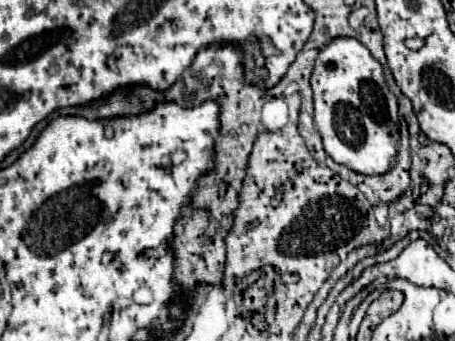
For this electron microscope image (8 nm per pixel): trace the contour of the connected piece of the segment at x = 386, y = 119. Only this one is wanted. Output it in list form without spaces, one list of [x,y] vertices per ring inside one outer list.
[[[334,38],[318,54],[316,66],[310,78],[314,92],[314,126],[318,128],[324,144],[324,152],[336,162],[348,166],[360,174],[384,174],[396,158],[396,146],[400,140],[400,120],[396,96],[388,90],[382,64],[370,54],[370,50],[356,38]]]

